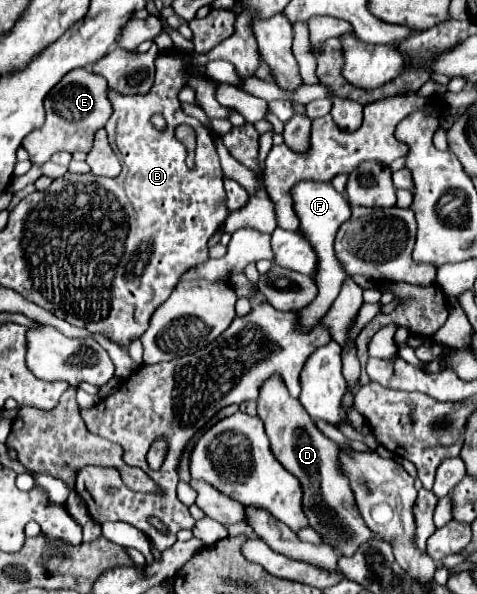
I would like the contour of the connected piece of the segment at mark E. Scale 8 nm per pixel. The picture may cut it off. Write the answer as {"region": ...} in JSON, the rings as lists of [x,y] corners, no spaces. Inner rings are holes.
{"region":[[[71,70],[59,84],[51,88],[45,100],[45,124],[23,138],[23,148],[35,166],[43,166],[55,152],[89,152],[95,132],[103,128],[111,116],[111,102],[107,96],[107,82],[91,70]]]}

